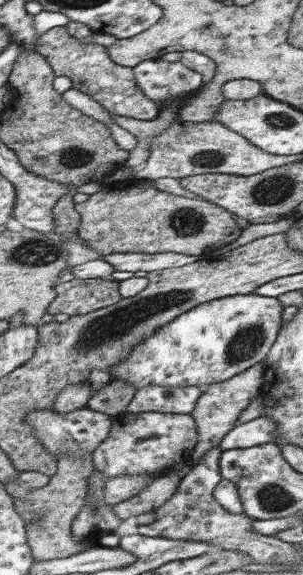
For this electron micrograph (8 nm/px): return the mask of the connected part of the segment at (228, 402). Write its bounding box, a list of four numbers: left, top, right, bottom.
[189,363,264,462]

